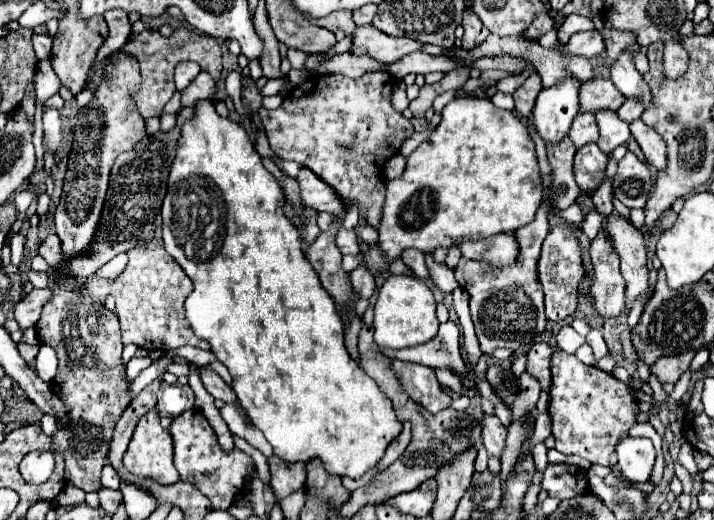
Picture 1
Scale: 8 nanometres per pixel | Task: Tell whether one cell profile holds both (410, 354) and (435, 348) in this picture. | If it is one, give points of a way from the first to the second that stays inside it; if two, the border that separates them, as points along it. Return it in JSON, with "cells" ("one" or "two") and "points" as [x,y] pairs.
{"cells":"one","points":[[423,351]]}

